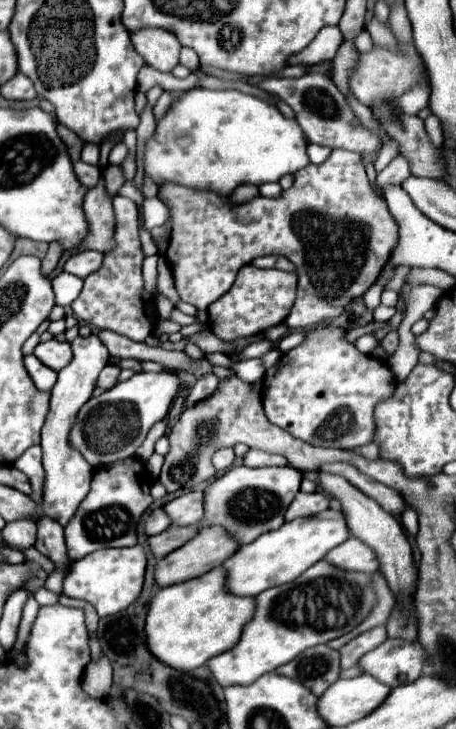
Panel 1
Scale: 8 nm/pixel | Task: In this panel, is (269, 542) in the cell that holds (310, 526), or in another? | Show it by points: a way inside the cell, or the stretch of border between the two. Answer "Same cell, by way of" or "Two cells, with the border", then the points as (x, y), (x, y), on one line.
Same cell, by way of (290, 533)

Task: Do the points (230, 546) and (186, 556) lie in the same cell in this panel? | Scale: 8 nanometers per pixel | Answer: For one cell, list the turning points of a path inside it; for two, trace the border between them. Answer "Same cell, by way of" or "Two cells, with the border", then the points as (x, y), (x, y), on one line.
Same cell, by way of (208, 554)

